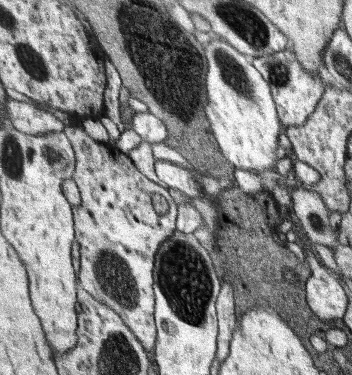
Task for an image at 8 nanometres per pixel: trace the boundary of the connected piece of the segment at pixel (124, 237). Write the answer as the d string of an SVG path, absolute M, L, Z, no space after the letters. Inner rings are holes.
M67 126L64 132L70 137L76 151L74 180L82 193L82 204L74 206L76 241L79 242L81 261L79 283L93 297L119 313L123 321L134 330L147 351L156 349L157 327L155 327L155 293L153 293L153 269L155 257L164 242L178 231L178 205L171 193L161 184L145 177L129 155L121 153L113 145L93 139L81 126ZM159 193L169 205L163 215L155 209L153 195Z

